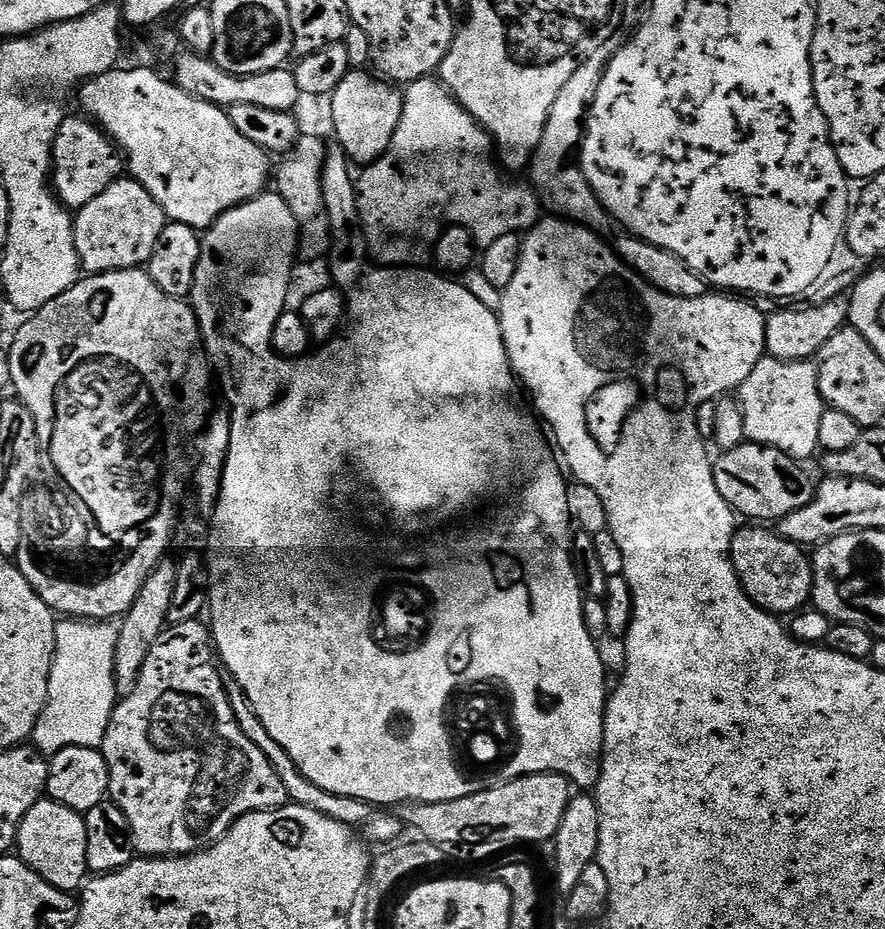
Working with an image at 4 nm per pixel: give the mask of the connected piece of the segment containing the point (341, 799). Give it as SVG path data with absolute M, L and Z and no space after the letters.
M229 679L225 683L225 688L227 690L227 698L231 703L231 709L234 710L235 720L239 724L239 729L242 730L242 734L244 734L254 746L257 746L258 750L262 750L267 760L274 766L275 773L278 774L278 778L281 779L289 799L293 803L316 810L316 812L324 814L335 821L340 821L351 828L367 825L369 821L377 816L378 812L373 804L366 803L364 800L352 799L349 796L334 795L332 792L326 792L320 787L314 786L313 783L301 775L297 767L294 766L293 760L282 750L282 746L278 746L278 744L270 738L270 734L266 733L266 728L262 726L261 720L254 714L248 704L248 700L245 698L245 692L238 686L236 680Z

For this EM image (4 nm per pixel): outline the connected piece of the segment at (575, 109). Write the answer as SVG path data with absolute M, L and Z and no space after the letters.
M618 31L609 40L602 42L578 70L566 86L562 86L562 94L558 94L554 106L550 110L550 118L546 122L546 130L540 139L540 145L536 148L536 155L532 157L530 173L531 183L538 193L545 209L553 208L555 215L567 218L581 226L587 226L593 230L601 230L610 224L610 217L600 205L600 199L596 191L590 186L588 179L584 177L584 169L578 163L577 149L581 147L586 131L586 121L589 111L598 94L598 86L604 77L604 71L608 63L620 53L626 43L623 31Z

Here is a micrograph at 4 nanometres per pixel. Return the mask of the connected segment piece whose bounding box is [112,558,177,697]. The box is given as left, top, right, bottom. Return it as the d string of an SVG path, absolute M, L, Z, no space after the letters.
M165 558L146 578L142 590L138 590L138 598L130 606L130 610L124 613L119 621L118 642L114 646L113 677L116 679L116 690L121 697L128 696L130 690L138 680L138 674L142 668L142 662L146 662L146 654L150 654L150 646L158 642L168 624L168 611L170 610L170 597L174 594L174 582L176 581L177 565L171 564L171 559Z

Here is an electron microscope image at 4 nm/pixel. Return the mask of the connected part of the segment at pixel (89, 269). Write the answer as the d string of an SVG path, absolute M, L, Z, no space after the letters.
M118 178L98 198L86 202L72 221L74 246L85 273L113 272L115 268L139 268L154 250L154 242L164 229L162 206L150 198L150 190L131 178Z

